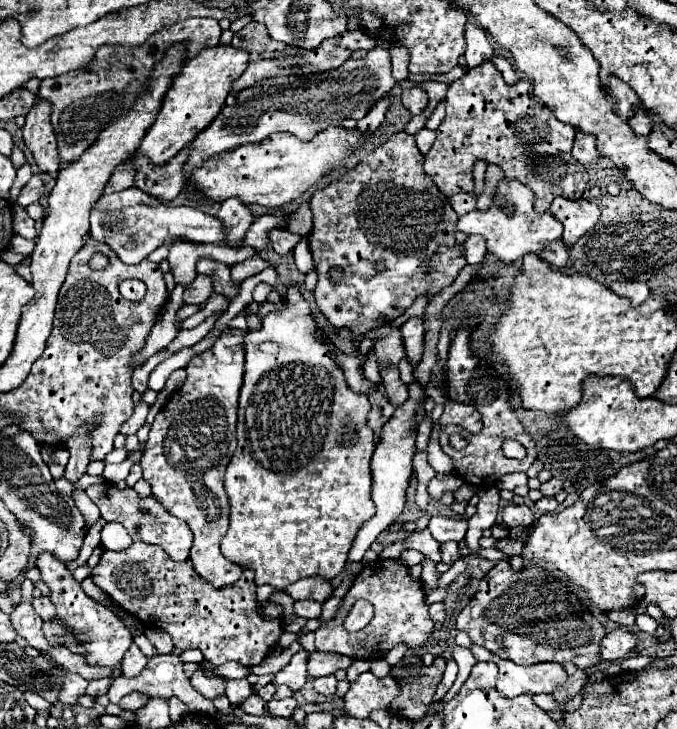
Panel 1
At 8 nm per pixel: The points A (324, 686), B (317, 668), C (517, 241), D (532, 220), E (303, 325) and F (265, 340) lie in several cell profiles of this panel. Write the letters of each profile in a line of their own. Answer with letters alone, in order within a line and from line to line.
A
B
C D
E F

